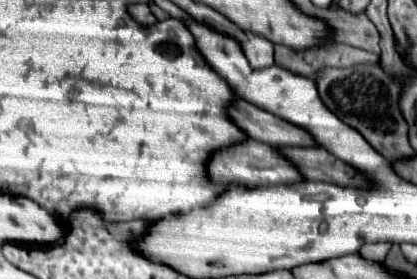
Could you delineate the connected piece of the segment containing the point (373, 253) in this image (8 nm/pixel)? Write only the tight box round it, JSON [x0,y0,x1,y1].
[358,244,390,262]

